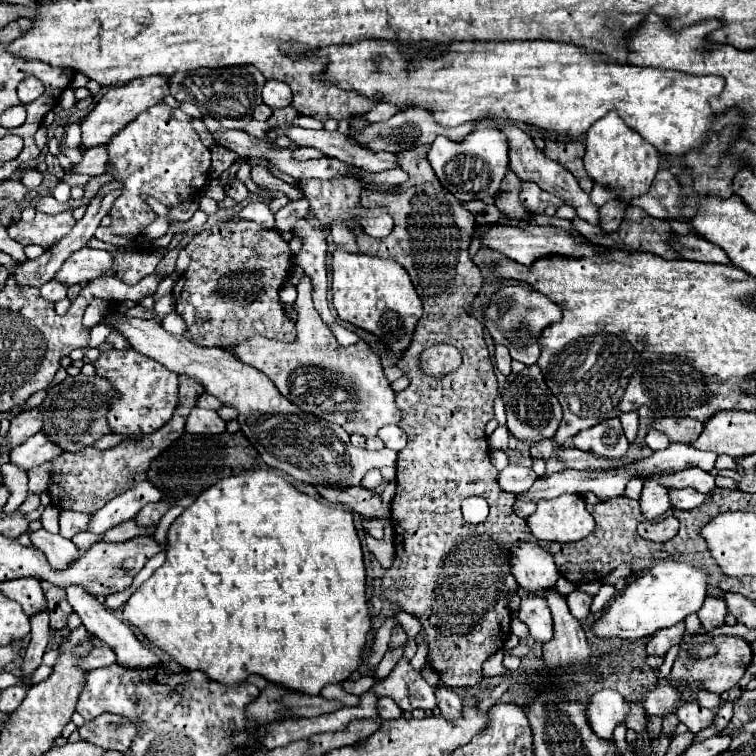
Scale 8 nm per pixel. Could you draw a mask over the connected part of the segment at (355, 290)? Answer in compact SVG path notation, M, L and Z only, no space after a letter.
M337 247L337 251L333 253L331 291L333 291L333 307L341 321L347 321L347 323L375 335L393 355L403 355L407 351L407 347L411 345L411 339L413 339L415 325L423 315L423 305L421 305L421 299L419 299L415 287L411 285L411 279L407 277L407 271L401 265L395 265L395 261L391 261L391 259L379 259L379 257L371 257L371 255L353 255L353 253L341 251Z

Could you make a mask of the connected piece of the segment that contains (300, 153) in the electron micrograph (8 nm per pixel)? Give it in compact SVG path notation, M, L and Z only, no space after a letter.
M297 147L293 153L293 159L297 161L305 161L305 159L315 159L315 157L323 157L317 149L311 149L311 147Z

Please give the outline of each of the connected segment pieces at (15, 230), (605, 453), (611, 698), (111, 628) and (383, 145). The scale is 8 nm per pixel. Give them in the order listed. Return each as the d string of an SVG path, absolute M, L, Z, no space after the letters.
M37 211L35 219L25 223L19 221L15 225L11 225L7 229L9 237L15 239L21 245L41 245L45 249L49 249L51 245L55 245L55 241L59 241L61 237L65 237L75 225L75 219L71 215L71 211L63 211L57 215L47 215Z
M619 417L601 421L595 427L579 431L573 437L573 445L581 451L593 453L595 457L607 457L607 459L619 459L629 449L629 441L623 433Z
M603 689L591 695L589 705L585 709L587 723L593 733L601 739L611 739L615 725L623 723L629 713L629 703L625 703L623 695L613 689Z
M67 585L67 587L65 587L65 593L67 593L69 605L71 605L73 611L81 617L83 625L87 627L87 631L89 631L93 637L97 637L99 641L107 643L107 645L117 653L117 663L119 663L119 665L127 665L127 667L131 667L131 669L147 669L147 667L159 663L159 657L157 657L151 649L147 649L145 645L141 645L141 643L137 641L137 637L135 637L135 633L131 631L131 627L125 625L123 621L119 621L113 613L109 613L107 607L97 601L95 595L91 595L91 593L87 593L87 591L83 589L83 585Z
M407 109L407 111L401 111L401 113L393 115L389 121L369 123L363 131L357 131L357 133L353 133L353 135L347 133L347 137L349 137L353 143L357 143L357 145L369 149L371 153L379 153L379 151L399 153L399 151L405 151L407 145L413 147L413 145L419 145L419 143L423 143L423 145L433 143L435 137L439 137L439 135L443 135L443 137L447 137L447 139L451 139L451 141L463 141L475 127L477 127L477 123L459 125L459 127L455 127L455 129L443 129L441 125L435 125L435 119L431 117L431 113L427 113L427 111L423 111L423 109Z

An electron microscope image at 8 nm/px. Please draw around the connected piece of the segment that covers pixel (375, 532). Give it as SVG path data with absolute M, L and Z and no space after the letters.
M363 519L363 529L373 537L373 539L383 539L383 523L377 519Z

